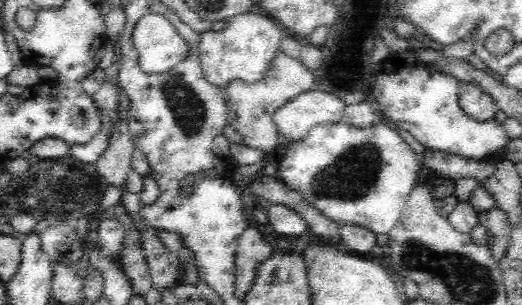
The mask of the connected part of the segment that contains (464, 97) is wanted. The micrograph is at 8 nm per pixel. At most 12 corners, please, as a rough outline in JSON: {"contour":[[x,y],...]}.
{"contour":[[475,83],[459,85],[459,107],[481,123],[497,113]]}

